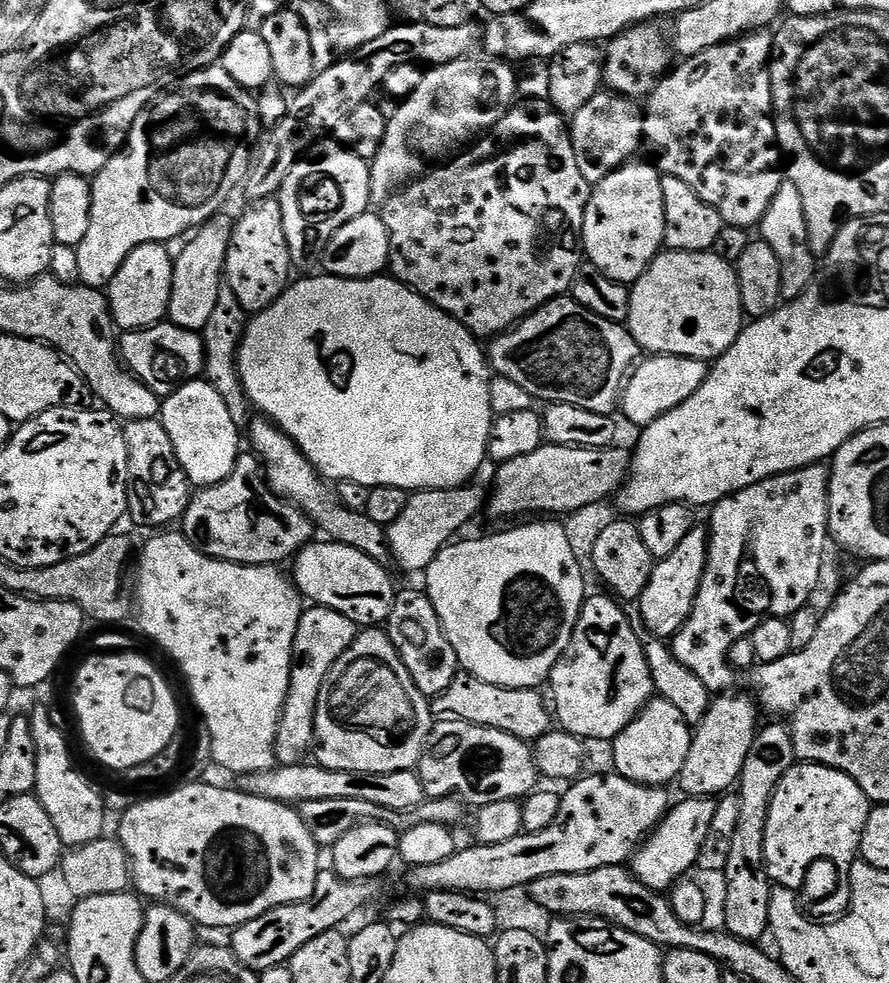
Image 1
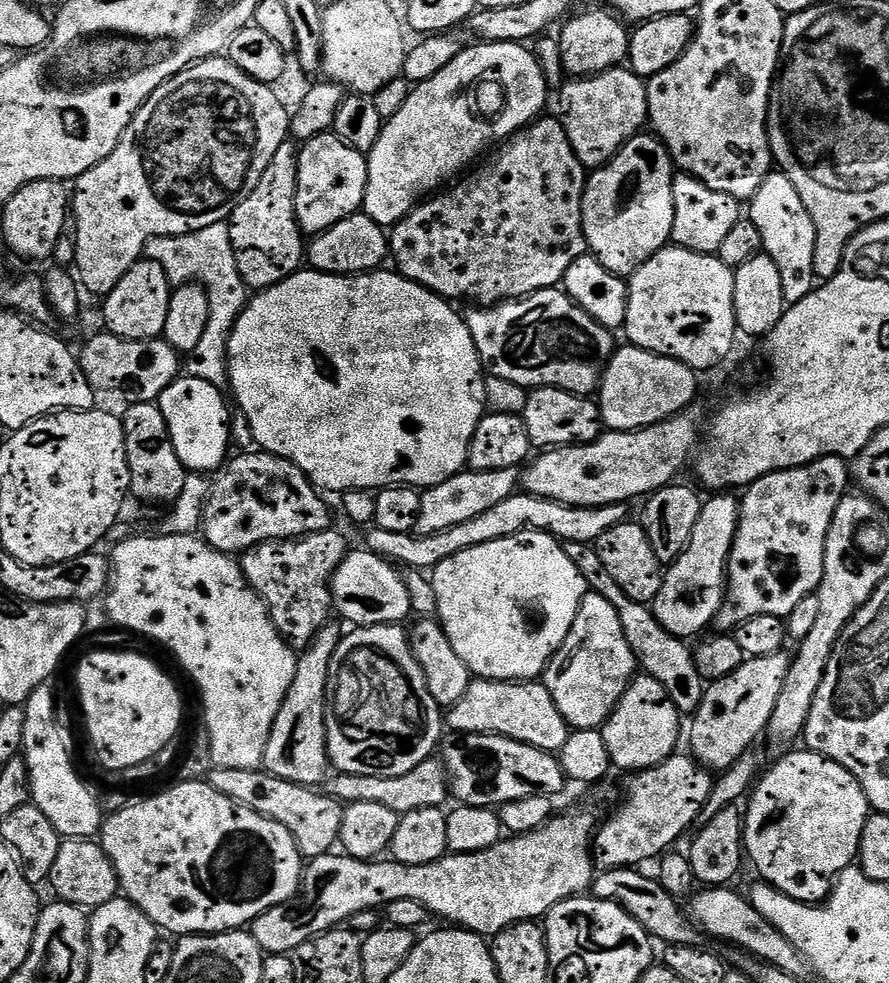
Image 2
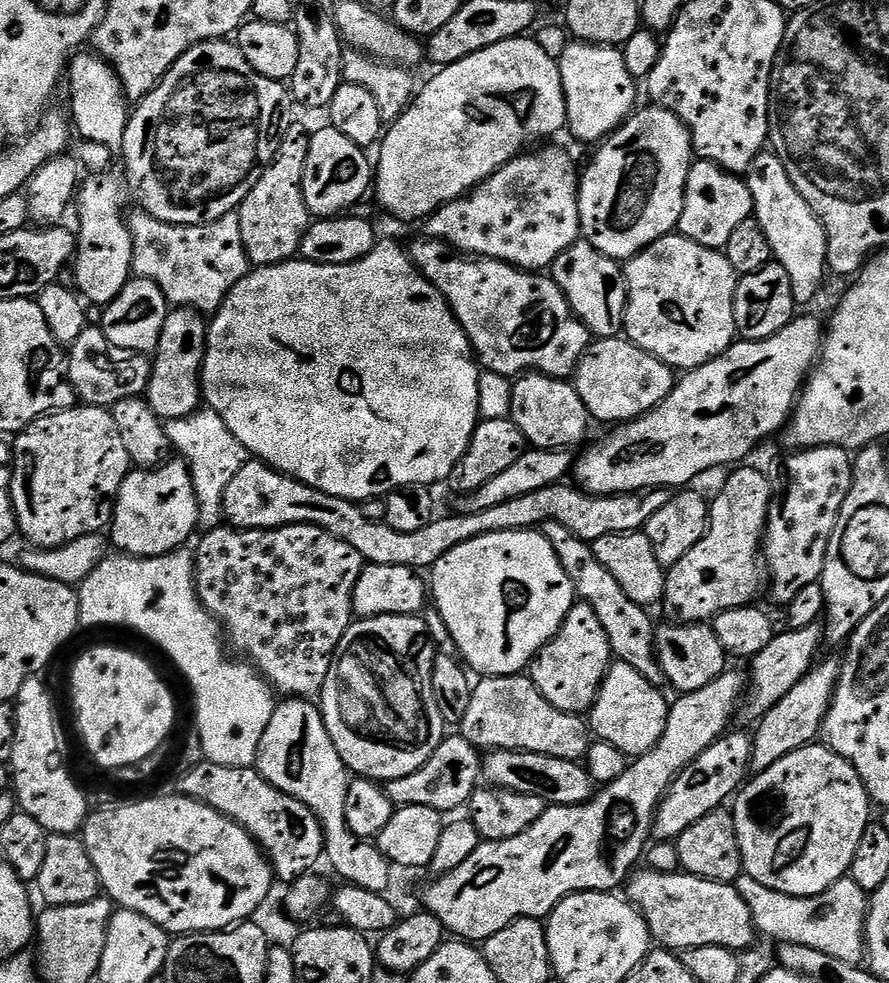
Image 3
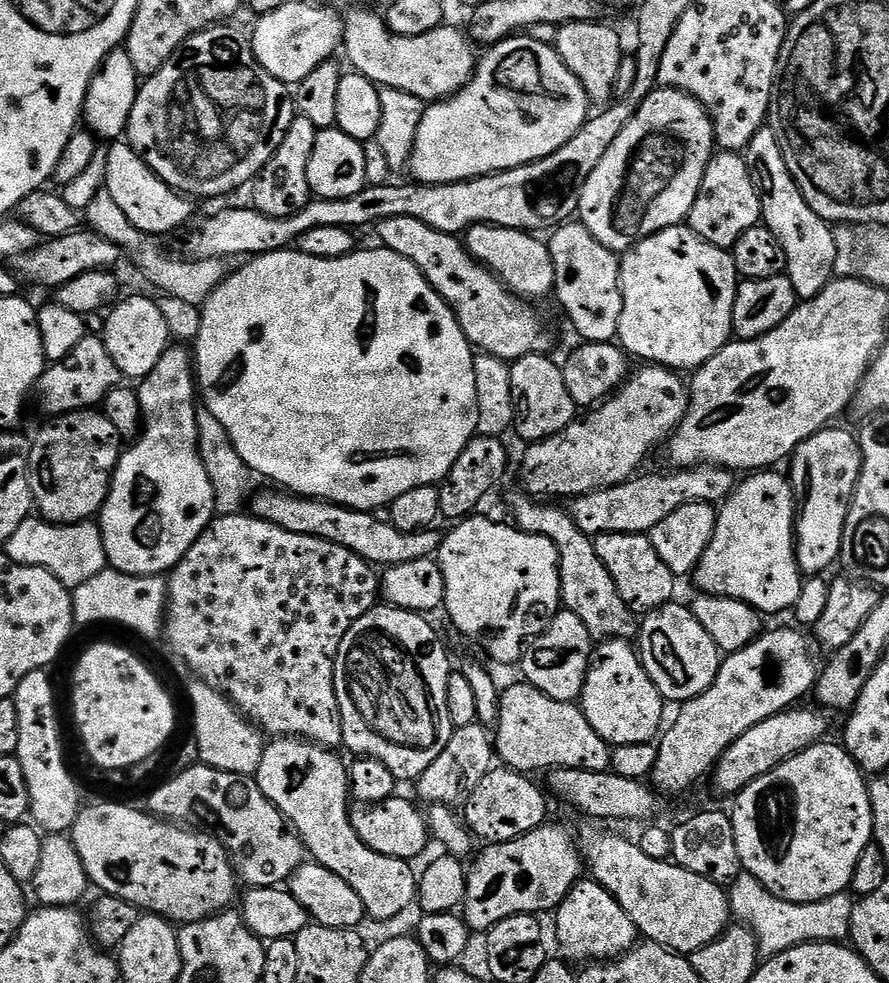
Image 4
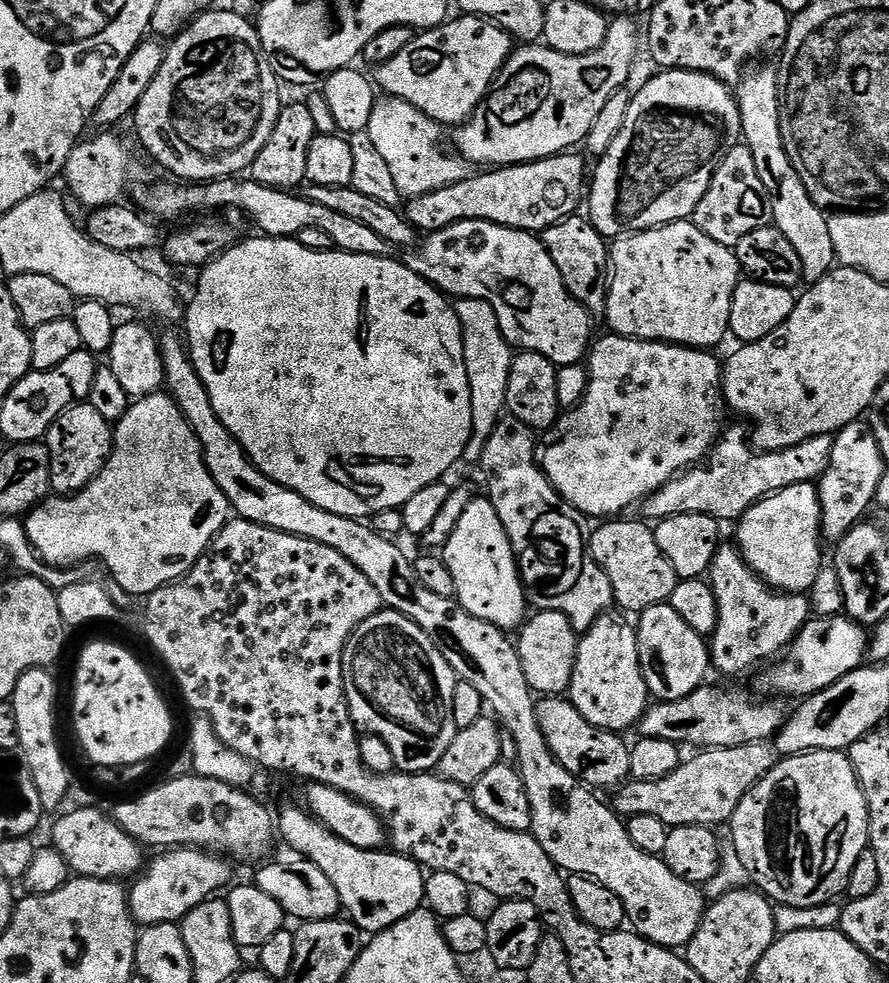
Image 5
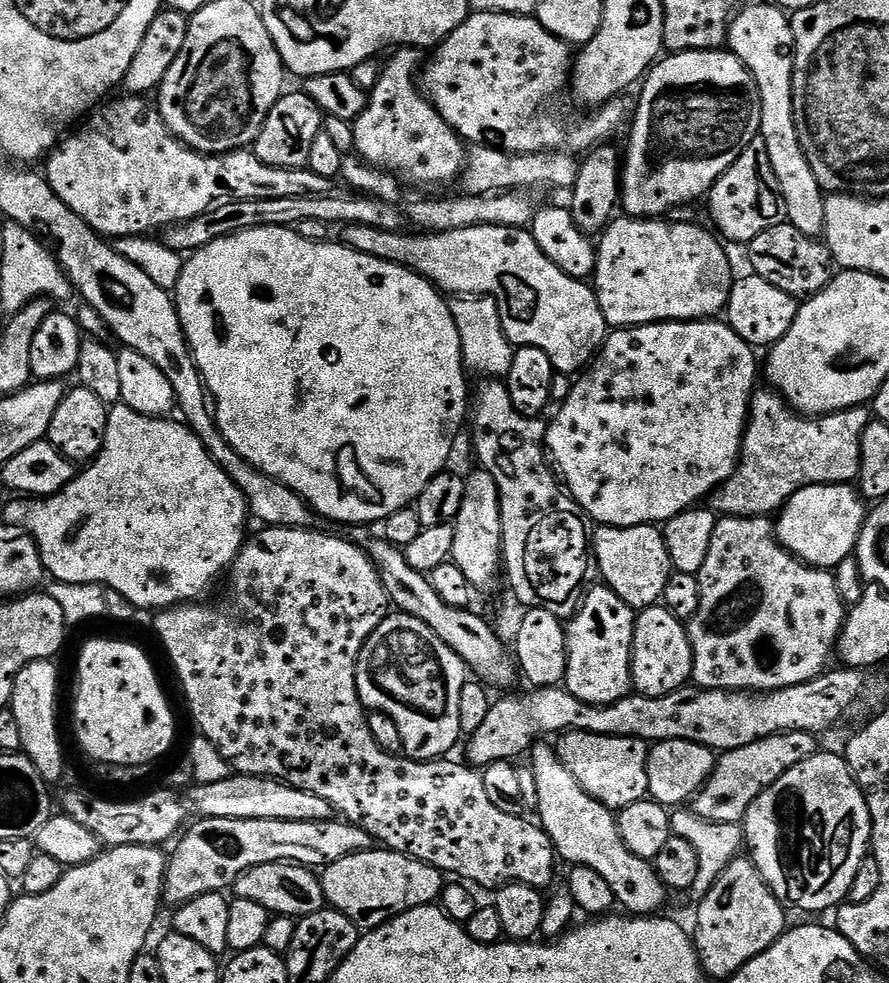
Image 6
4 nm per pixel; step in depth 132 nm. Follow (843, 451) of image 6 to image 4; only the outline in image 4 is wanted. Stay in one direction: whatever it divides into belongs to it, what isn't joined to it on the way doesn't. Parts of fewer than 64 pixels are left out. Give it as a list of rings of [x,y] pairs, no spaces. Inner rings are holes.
[[[701,466],[699,468],[686,468],[683,470],[667,470],[668,472],[652,472],[649,476],[637,474],[625,484],[614,484],[611,488],[603,488],[590,494],[582,494],[571,501],[570,514],[582,534],[590,537],[598,537],[602,534],[647,534],[658,526],[658,522],[664,521],[674,510],[682,506],[702,502],[703,504],[719,505],[737,486],[737,473],[728,468],[715,466]]]

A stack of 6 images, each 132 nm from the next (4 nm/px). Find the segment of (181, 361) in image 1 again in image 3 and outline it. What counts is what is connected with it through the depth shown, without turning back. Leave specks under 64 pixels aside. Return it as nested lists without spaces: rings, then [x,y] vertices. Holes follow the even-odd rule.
[[[103,327],[84,328],[71,344],[69,352],[72,353],[68,360],[66,356],[66,380],[73,393],[84,399],[81,401],[85,405],[111,409],[112,405],[126,398],[143,397],[147,393],[154,371],[153,361],[143,352],[116,348],[105,338]]]

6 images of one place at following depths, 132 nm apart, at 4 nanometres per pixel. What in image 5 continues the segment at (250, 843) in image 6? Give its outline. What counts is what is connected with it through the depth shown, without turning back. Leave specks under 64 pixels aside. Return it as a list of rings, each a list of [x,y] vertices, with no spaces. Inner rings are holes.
[[[181,846],[161,851],[157,856],[160,857],[135,877],[136,885],[131,885],[128,891],[132,917],[141,929],[153,928],[159,924],[179,925],[186,914],[194,910],[194,906],[213,899],[219,893],[216,892],[219,888],[229,887],[228,879],[232,876],[233,865],[223,855],[213,854],[203,848]]]

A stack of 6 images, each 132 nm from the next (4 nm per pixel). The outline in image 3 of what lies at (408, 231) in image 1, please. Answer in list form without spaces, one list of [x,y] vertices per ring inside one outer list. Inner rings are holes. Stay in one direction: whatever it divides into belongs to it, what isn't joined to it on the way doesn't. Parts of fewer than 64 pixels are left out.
[[[544,148],[541,152],[531,152],[517,156],[515,160],[499,168],[489,180],[485,180],[460,199],[443,204],[427,217],[427,235],[433,240],[443,240],[457,252],[472,258],[501,260],[537,274],[551,269],[558,254],[562,254],[582,236],[578,210],[581,173],[578,168],[576,172],[571,154],[560,148]]]

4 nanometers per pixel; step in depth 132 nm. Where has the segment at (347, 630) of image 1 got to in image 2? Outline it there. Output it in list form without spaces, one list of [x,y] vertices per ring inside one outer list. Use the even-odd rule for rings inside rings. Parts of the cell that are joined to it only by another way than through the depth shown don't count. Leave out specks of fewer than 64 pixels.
[[[329,622],[318,633],[310,647],[297,659],[294,682],[290,682],[290,690],[278,710],[278,718],[274,718],[274,726],[270,730],[270,738],[266,742],[263,767],[272,776],[282,778],[286,782],[294,782],[295,784],[303,784],[305,786],[320,786],[329,779],[328,677],[332,675],[332,659],[338,650],[341,639],[342,631],[340,632],[339,626],[336,625],[336,622]]]

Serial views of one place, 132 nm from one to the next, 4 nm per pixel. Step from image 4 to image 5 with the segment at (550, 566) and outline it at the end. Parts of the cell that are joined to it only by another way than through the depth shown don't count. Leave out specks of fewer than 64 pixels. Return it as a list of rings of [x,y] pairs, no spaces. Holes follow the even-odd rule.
[[[473,498],[442,549],[444,564],[454,577],[454,598],[466,611],[474,614],[474,618],[482,618],[495,628],[505,630],[519,629],[530,608],[522,568],[516,565],[512,544],[513,537],[506,534],[491,500]]]

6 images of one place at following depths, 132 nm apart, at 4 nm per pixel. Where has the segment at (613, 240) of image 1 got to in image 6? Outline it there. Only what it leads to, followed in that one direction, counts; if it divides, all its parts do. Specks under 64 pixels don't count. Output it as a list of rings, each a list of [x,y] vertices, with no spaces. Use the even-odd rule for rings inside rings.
[[[717,50],[715,52],[677,52],[675,54],[668,54],[663,57],[659,62],[652,65],[646,79],[643,81],[642,87],[639,89],[640,92],[640,105],[634,108],[634,115],[630,120],[630,128],[632,124],[632,133],[628,136],[628,153],[623,153],[622,156],[622,167],[620,170],[620,198],[619,203],[622,205],[629,217],[632,218],[660,218],[665,214],[663,212],[672,212],[675,208],[680,208],[683,204],[688,204],[691,200],[696,200],[699,198],[707,197],[708,193],[712,190],[712,185],[716,183],[716,180],[724,173],[726,170],[730,170],[730,166],[734,166],[734,162],[742,154],[742,150],[746,150],[746,146],[750,146],[752,141],[757,139],[760,134],[760,95],[758,94],[758,86],[754,82],[754,78],[750,74],[750,70],[745,64],[737,58],[737,56],[730,50]]]

